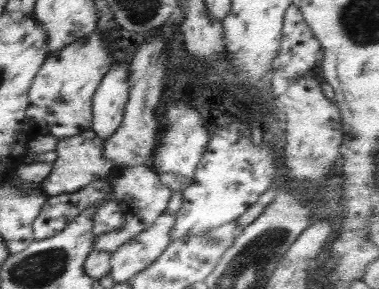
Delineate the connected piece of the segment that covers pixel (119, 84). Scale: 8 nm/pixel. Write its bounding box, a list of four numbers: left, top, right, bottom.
[90,63,131,140]

